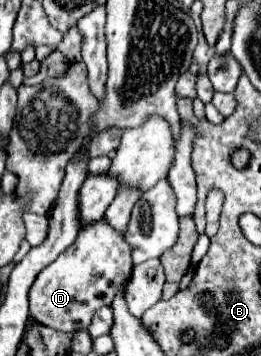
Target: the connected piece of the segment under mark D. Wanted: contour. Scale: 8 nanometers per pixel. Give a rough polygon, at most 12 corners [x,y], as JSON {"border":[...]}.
{"border":[[84,227],[38,273],[30,315],[72,333],[112,305],[132,249]]}

